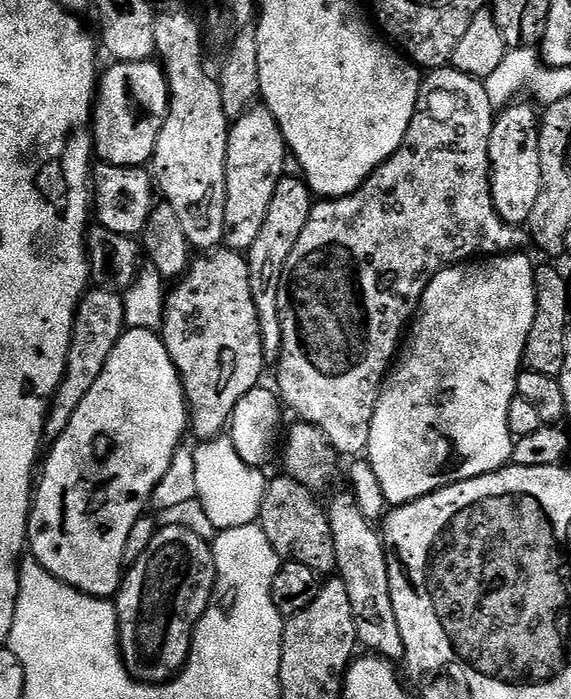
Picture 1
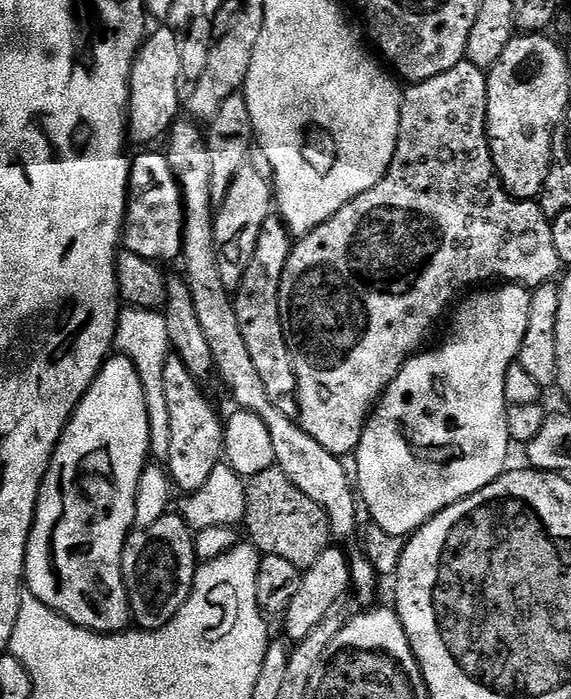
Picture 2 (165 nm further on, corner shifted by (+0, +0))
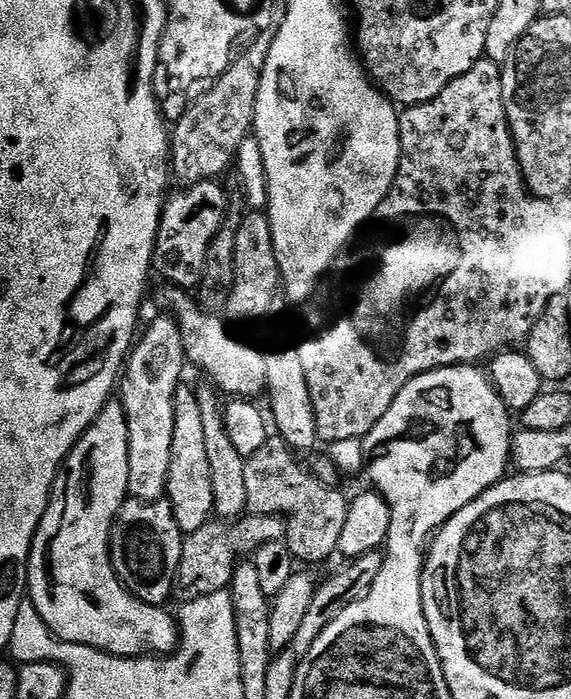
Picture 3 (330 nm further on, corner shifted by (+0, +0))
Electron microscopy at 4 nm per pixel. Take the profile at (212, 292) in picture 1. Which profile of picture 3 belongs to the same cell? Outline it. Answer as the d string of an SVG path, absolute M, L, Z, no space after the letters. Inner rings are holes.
M177 403L172 417L172 441L170 442L170 466L166 499L181 533L187 534L209 523L212 511L210 490L210 464L206 462L206 442L202 434L200 412L195 406L188 408Z

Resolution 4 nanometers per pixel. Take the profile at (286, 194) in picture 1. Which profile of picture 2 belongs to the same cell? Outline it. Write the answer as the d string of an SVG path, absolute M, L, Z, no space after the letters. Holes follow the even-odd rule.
M270 215L266 222L262 222L262 230L258 233L258 246L254 246L254 258L250 266L246 266L246 274L242 274L239 288L235 289L234 303L238 326L242 329L242 339L246 341L250 359L262 378L266 395L278 410L282 410L282 414L296 418L299 417L300 407L296 397L294 362L286 346L286 334L282 330L280 317L282 274L286 274L286 262L292 253L293 243L294 237L279 215Z

